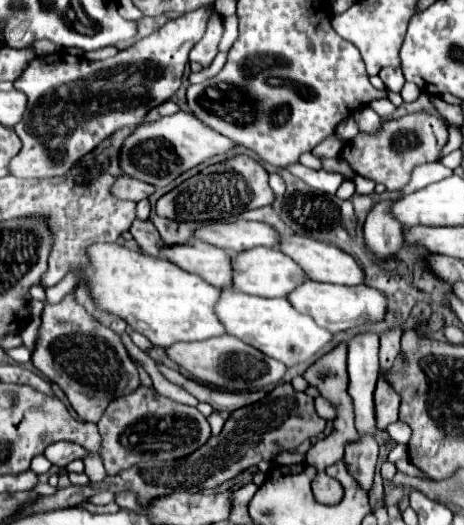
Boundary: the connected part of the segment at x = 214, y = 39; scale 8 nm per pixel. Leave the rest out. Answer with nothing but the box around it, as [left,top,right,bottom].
[190,16,222,68]

